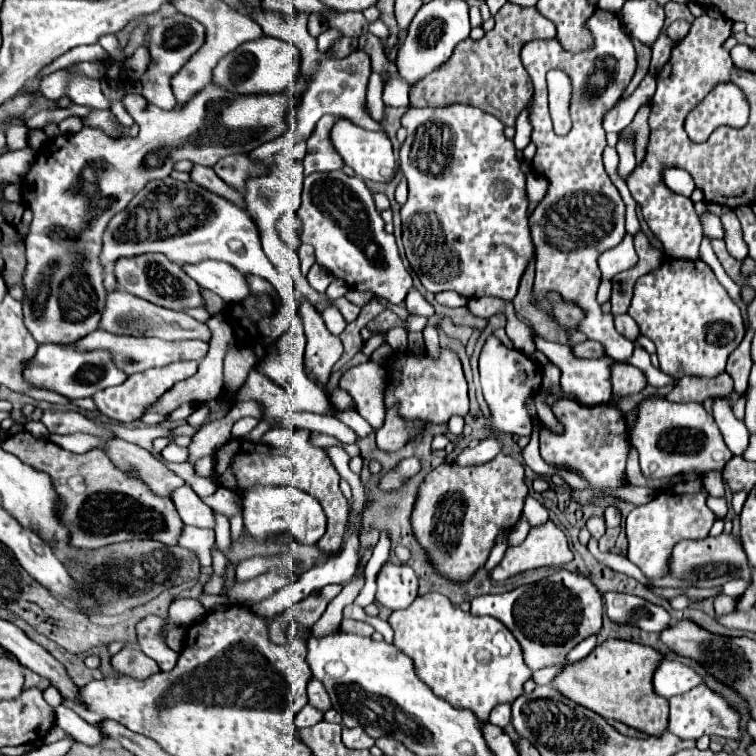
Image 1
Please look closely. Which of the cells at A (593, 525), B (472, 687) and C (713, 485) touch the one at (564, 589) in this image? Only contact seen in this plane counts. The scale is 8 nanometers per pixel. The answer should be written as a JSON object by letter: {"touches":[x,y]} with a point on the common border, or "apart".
{"A":"apart","B":{"touches":[511,634]},"C":"apart"}

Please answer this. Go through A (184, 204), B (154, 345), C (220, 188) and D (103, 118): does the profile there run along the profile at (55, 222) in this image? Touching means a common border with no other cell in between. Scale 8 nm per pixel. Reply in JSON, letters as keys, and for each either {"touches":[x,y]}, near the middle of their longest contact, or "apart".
{"A":{"touches":[119,212]},"B":{"touches":[85,335]},"C":{"touches":[203,165]},"D":{"touches":[105,132]}}

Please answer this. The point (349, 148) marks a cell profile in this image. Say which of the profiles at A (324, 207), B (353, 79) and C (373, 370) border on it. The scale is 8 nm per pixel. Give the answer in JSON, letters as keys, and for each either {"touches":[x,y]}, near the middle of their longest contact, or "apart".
{"A":{"touches":[361,178]},"B":{"touches":[363,126]},"C":"apart"}

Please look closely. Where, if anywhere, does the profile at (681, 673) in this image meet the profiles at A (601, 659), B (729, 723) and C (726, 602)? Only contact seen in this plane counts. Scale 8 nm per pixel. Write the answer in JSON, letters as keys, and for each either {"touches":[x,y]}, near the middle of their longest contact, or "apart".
{"A":{"touches":[653,685]},"B":{"touches":[687,691]},"C":"apart"}

